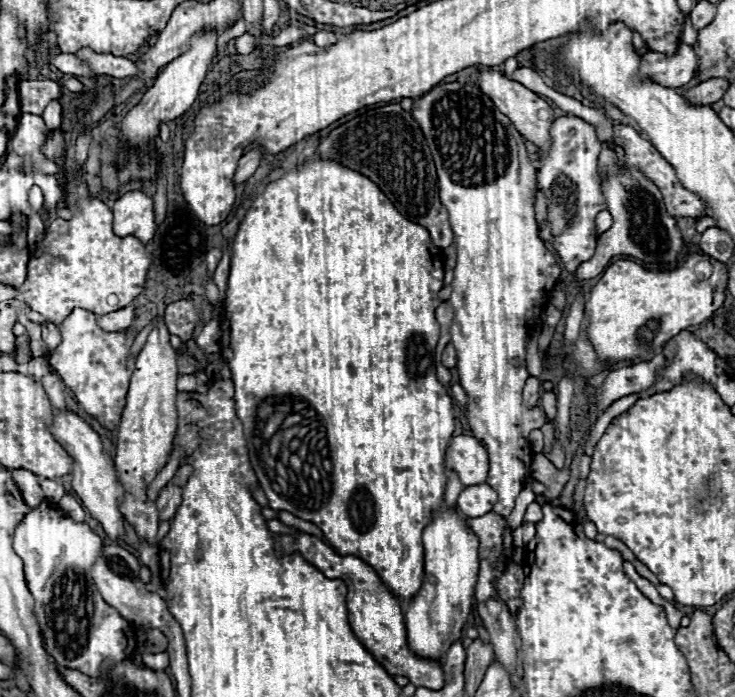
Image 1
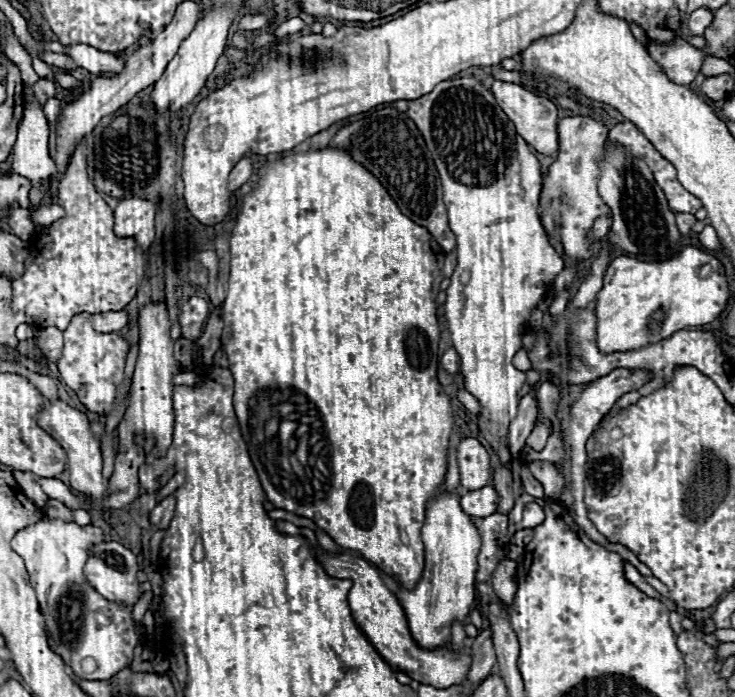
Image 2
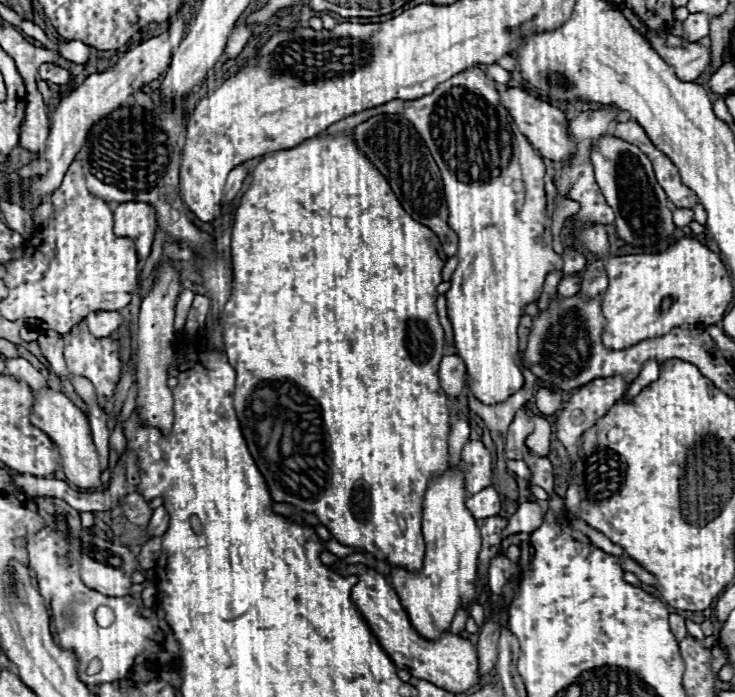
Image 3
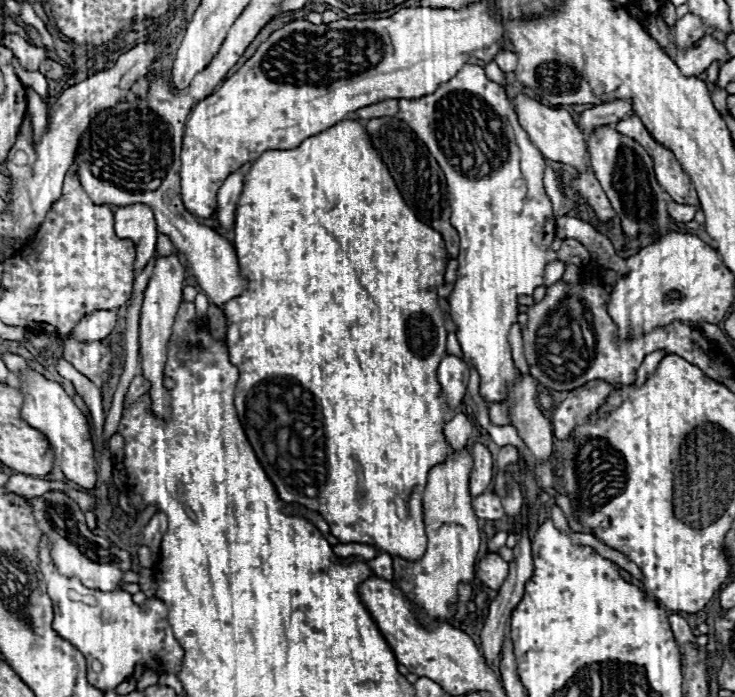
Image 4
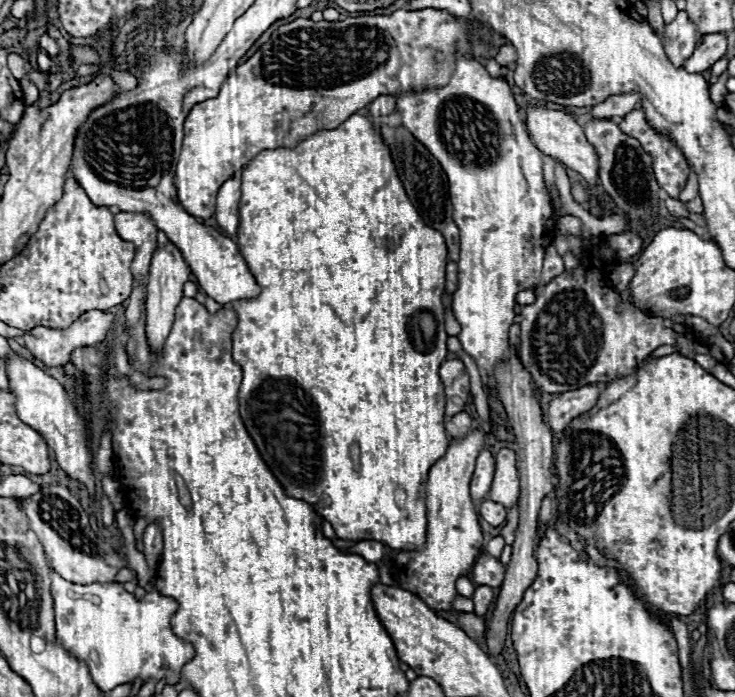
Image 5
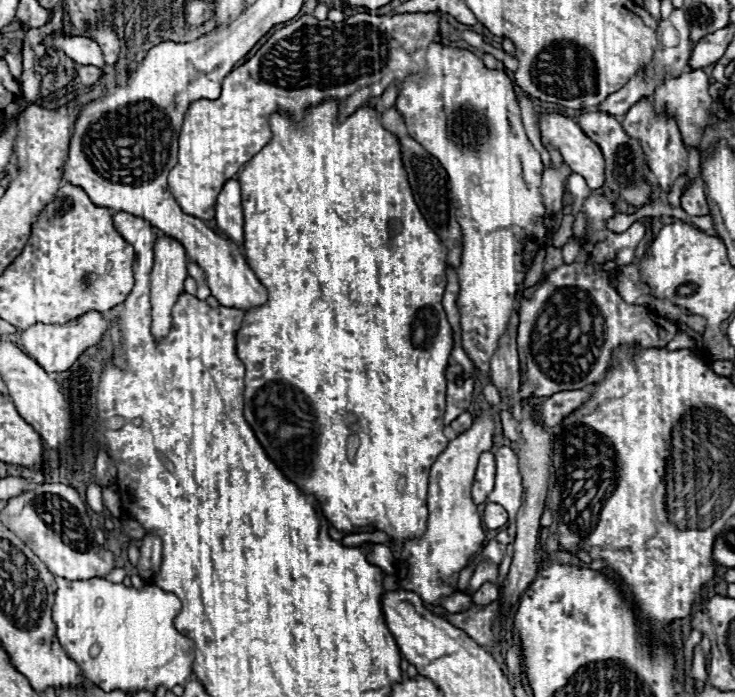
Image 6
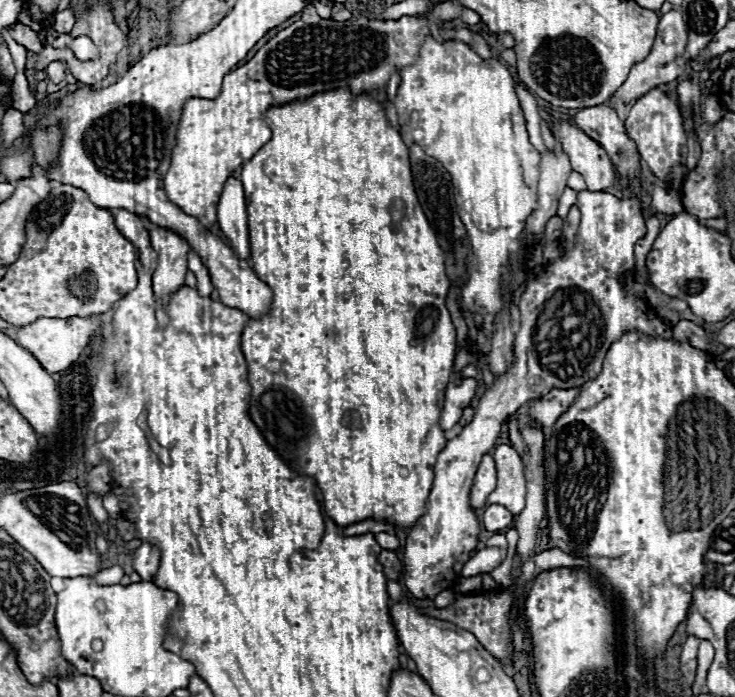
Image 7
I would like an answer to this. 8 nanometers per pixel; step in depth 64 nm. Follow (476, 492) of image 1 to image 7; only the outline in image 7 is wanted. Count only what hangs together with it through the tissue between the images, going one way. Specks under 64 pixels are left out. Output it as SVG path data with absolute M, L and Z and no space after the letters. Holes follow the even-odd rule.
M492 504L492 506L486 508L482 520L484 520L484 528L486 528L486 530L490 530L490 532L498 532L498 530L510 528L512 522L514 522L514 516L512 516L504 506Z

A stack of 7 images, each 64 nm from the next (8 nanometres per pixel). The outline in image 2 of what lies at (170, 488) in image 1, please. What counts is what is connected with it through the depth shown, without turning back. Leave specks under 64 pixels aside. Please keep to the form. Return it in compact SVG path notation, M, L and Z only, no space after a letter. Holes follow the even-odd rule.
M174 496L164 498L154 510L152 510L152 524L154 530L166 530L170 520L174 516Z

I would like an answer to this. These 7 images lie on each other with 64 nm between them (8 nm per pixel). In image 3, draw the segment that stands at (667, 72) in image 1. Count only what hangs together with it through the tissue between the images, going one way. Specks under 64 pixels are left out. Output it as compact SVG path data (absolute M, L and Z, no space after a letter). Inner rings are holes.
M648 30L646 38L652 44L652 48L670 66L674 66L674 72L680 80L686 80L686 82L696 80L710 64L712 54L708 46L702 46L698 42L688 44L678 36L670 34L668 30Z

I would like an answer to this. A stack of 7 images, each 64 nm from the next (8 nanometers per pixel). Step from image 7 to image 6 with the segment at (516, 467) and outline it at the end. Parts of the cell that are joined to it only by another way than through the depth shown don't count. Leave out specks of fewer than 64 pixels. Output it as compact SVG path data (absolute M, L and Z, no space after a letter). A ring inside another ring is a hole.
M510 446L498 448L496 458L496 486L488 500L508 510L510 520L516 518L522 506L522 476L518 470L518 456Z

